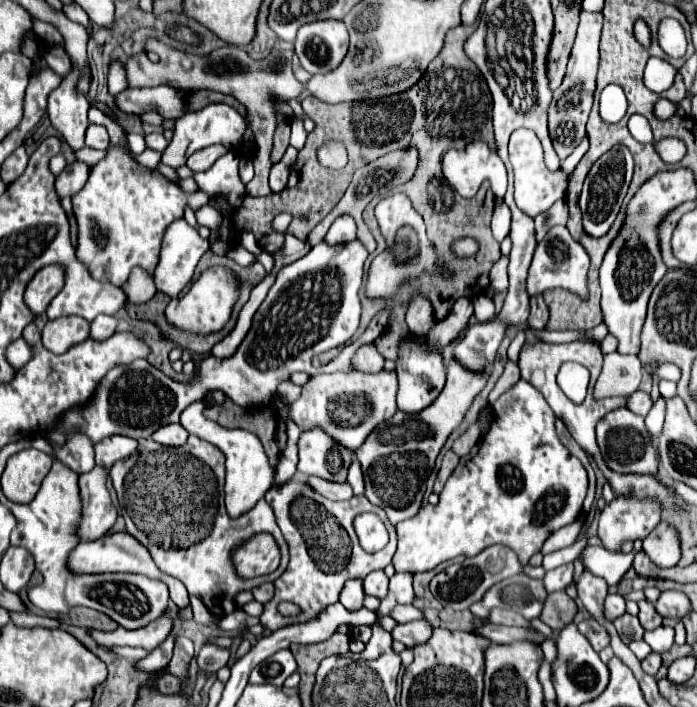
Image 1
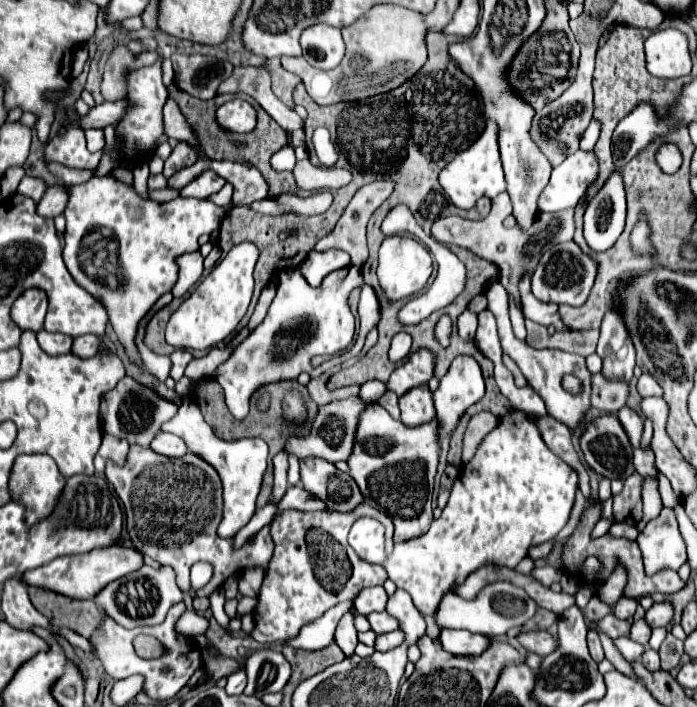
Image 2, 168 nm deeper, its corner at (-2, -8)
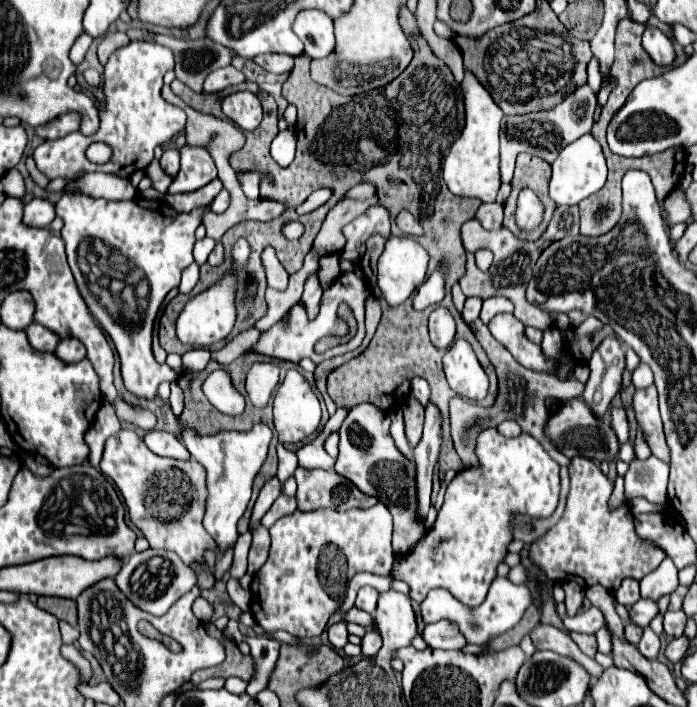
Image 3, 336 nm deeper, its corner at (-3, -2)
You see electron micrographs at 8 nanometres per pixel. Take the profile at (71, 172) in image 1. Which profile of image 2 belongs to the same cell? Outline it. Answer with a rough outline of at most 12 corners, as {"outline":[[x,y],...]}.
{"outline":[[50,186],[38,202],[42,218],[56,218],[64,212],[68,188]]}

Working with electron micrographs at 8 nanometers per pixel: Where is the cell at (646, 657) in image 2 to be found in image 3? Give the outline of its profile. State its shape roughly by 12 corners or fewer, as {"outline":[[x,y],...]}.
{"outline":[[647,626],[637,644],[645,658],[661,652],[659,636]]}

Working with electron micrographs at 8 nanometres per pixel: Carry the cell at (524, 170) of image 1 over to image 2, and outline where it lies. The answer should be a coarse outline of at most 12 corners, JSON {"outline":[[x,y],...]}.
{"outline":[[594,152],[552,170],[540,212],[574,208],[598,178]]}

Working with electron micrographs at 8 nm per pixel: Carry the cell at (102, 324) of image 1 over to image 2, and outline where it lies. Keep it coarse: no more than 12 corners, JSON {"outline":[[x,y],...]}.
{"outline":[[74,338],[72,354],[92,358],[98,352],[98,338]]}

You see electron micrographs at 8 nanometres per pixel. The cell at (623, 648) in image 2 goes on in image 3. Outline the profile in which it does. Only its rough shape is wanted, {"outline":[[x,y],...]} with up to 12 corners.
{"outline":[[601,628],[597,636],[599,652],[611,654],[611,634]]}

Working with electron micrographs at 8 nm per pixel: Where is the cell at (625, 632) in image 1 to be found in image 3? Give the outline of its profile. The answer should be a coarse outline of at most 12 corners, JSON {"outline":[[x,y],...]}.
{"outline":[[589,608],[563,624],[573,632],[595,634],[605,626],[603,612]]}

